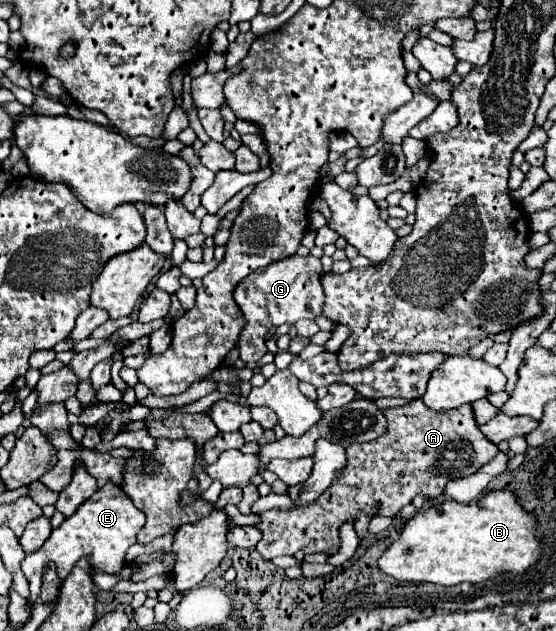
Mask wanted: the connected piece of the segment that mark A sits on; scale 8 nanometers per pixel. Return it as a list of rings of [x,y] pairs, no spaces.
[[[411,400],[405,406],[385,408],[383,414],[387,420],[387,432],[377,440],[347,446],[345,468],[313,504],[285,512],[267,510],[261,514],[263,522],[257,528],[263,538],[259,540],[257,550],[263,558],[273,560],[275,556],[295,556],[299,550],[305,554],[335,554],[339,548],[337,528],[349,518],[355,520],[359,510],[393,518],[421,492],[427,498],[437,498],[443,494],[449,480],[471,476],[483,464],[493,460],[499,452],[495,444],[513,436],[527,436],[537,428],[537,420],[533,418],[511,418],[501,412],[491,422],[477,426],[471,404],[459,406],[457,410],[435,412],[427,408],[423,400]]]

